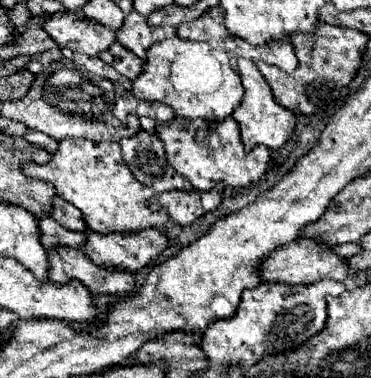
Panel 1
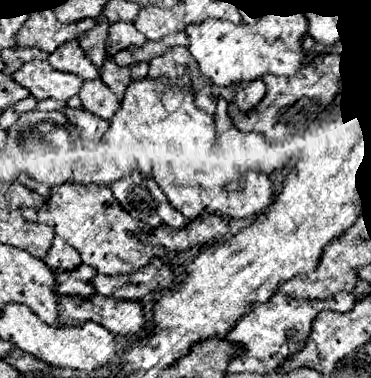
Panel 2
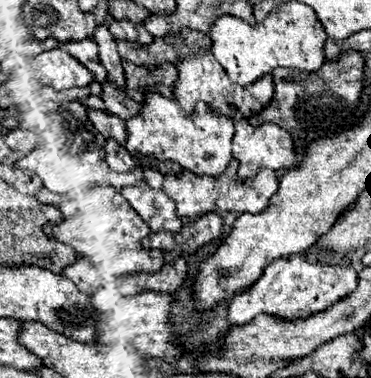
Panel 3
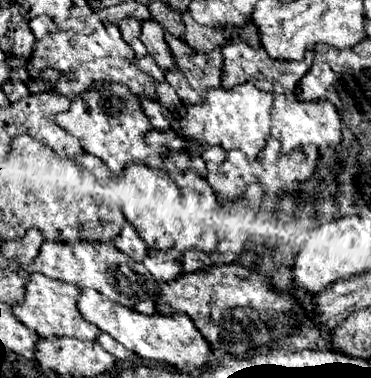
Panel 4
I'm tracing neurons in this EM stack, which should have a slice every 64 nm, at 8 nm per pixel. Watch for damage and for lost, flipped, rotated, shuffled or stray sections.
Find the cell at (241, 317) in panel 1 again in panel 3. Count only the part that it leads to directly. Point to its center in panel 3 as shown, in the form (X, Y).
(294, 288)

